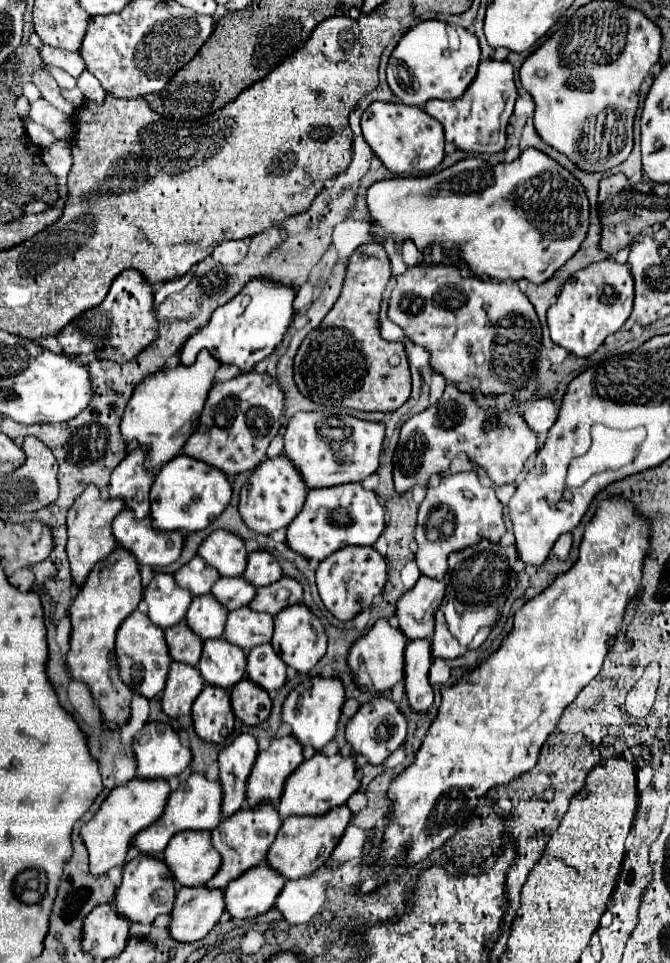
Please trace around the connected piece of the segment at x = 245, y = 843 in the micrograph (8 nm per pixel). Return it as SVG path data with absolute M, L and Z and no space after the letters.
M260 804L258 808L252 808L252 810L244 808L244 810L236 812L234 816L222 820L212 830L212 846L222 856L222 866L214 874L214 878L210 882L206 882L206 888L224 890L232 880L242 876L246 870L262 864L266 860L266 848L270 848L270 844L274 842L274 836L278 832L280 824L282 824L282 820L280 820L274 804L266 804L266 806Z

